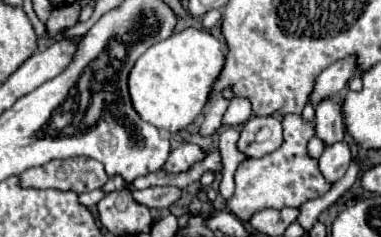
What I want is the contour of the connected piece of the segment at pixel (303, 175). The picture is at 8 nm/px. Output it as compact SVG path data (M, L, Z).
M285 115L285 119L283 119L283 145L277 151L273 151L273 153L269 153L265 157L245 159L239 165L239 169L235 173L235 195L227 201L231 213L237 215L241 221L249 221L251 215L261 211L261 209L267 209L267 207L273 207L273 209L299 207L301 203L305 203L309 199L325 195L329 191L331 183L325 183L325 177L321 175L317 161L307 155L307 141L311 137L313 137L313 123L305 123L301 119L301 115Z

